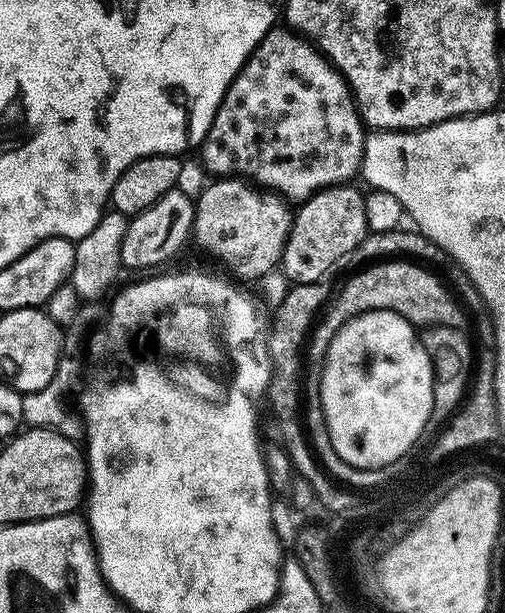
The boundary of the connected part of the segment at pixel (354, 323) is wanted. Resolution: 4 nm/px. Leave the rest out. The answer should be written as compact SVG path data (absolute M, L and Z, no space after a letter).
M375 310L374 312L362 312L354 316L344 324L334 336L330 344L327 356L324 357L324 371L320 377L320 399L322 400L322 412L326 412L326 428L330 428L330 444L334 444L334 452L359 470L381 471L384 465L394 464L404 455L407 455L412 445L420 438L420 433L428 430L430 412L434 404L434 376L432 375L432 361L426 352L421 335L417 327L412 326L402 316L398 316L389 310Z

